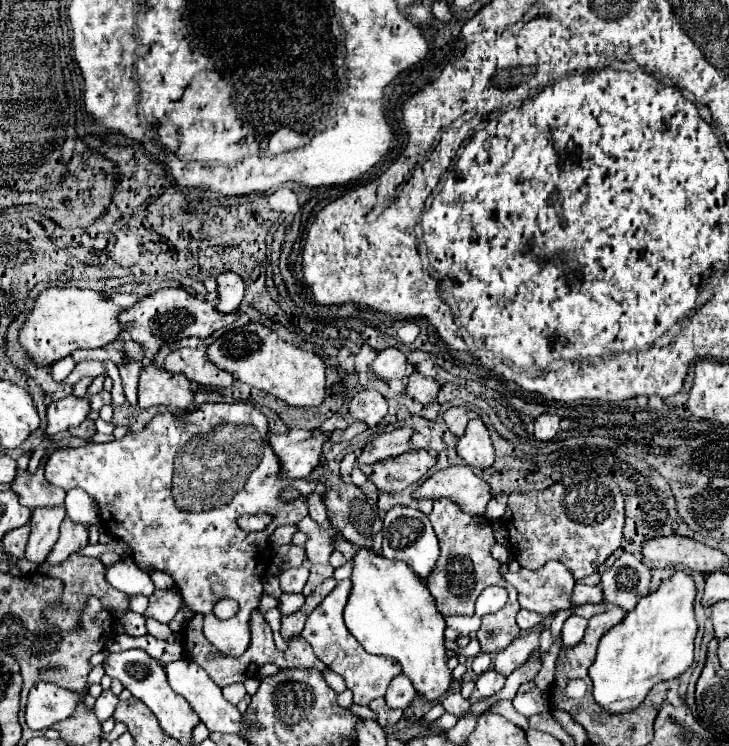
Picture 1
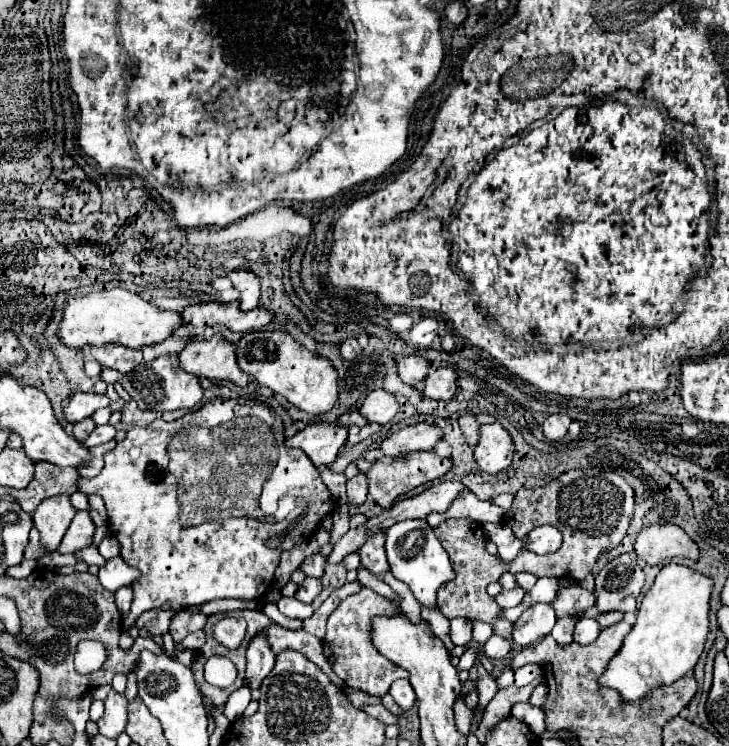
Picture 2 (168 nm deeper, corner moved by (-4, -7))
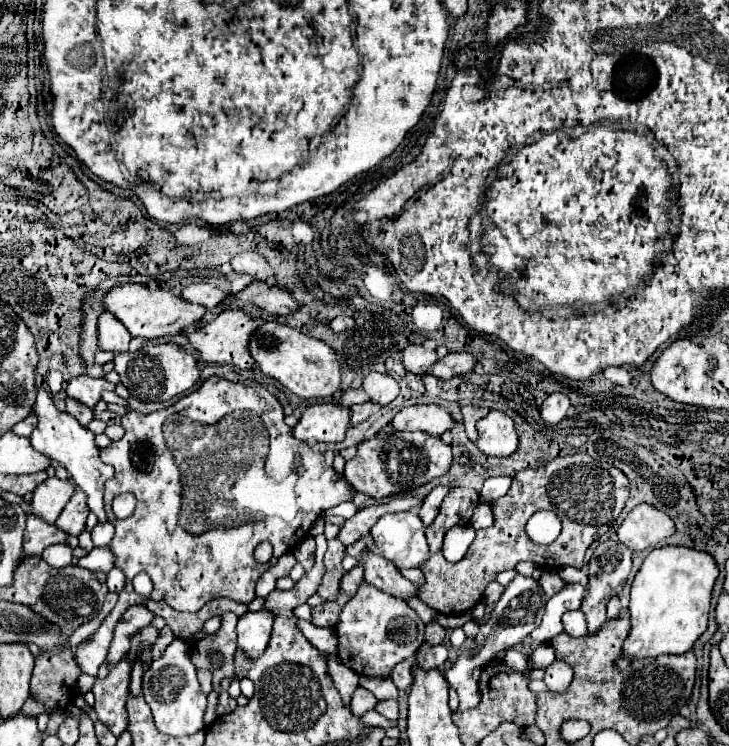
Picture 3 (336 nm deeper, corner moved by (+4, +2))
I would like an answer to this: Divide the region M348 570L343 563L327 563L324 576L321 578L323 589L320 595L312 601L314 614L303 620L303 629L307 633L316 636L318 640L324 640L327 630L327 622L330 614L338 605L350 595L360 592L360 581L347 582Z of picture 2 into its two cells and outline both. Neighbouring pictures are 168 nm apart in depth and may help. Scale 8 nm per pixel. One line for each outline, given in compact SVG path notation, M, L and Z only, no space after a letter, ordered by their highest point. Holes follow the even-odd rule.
M327 563L325 566L324 576L321 578L323 589L320 595L312 601L311 605L313 609L318 609L320 605L329 597L332 591L341 587L341 585L345 585L347 582L347 573L348 570L343 563Z
M356 580L354 582L346 582L345 585L341 585L341 587L332 591L331 595L326 598L320 607L314 610L314 614L310 618L303 620L304 631L316 636L318 640L324 640L330 614L338 608L338 605L344 599L360 592L362 586L360 581Z

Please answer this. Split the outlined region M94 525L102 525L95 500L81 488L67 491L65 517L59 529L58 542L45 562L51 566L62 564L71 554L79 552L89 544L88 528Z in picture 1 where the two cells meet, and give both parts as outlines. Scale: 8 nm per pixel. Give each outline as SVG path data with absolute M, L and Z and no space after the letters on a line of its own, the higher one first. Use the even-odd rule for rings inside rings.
M81 488L67 491L65 496L65 517L82 524L85 528L102 525L98 506L89 494Z
M64 517L59 529L58 542L48 553L45 562L51 566L62 564L71 554L79 552L78 550L88 545L88 538L87 528Z

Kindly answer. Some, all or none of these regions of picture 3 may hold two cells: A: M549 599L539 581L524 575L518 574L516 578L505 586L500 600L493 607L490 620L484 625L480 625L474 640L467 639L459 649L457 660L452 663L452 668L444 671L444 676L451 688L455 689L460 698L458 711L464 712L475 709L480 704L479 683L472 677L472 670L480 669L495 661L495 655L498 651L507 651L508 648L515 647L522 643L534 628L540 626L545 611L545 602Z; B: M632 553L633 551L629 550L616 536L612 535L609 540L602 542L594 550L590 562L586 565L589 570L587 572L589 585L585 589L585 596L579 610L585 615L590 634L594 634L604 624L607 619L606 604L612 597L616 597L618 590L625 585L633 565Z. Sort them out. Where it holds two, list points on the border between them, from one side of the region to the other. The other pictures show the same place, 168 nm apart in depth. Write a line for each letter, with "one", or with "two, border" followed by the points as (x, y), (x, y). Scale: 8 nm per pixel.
A: one
B: one

